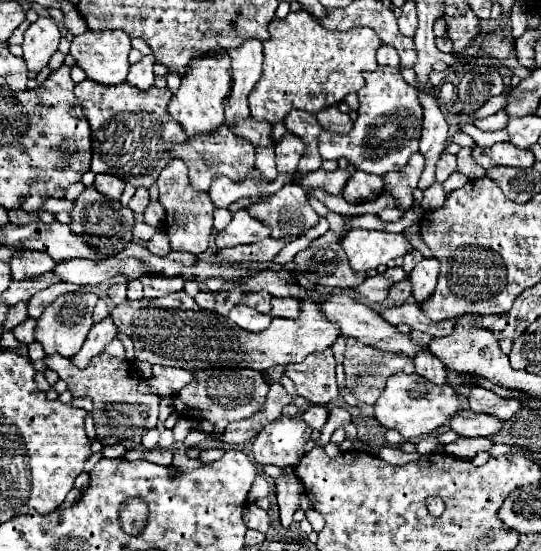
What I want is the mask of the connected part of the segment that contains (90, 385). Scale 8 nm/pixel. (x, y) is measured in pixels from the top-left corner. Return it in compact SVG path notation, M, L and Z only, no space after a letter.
M107 352L97 354L87 368L75 368L69 358L45 356L45 364L67 382L69 392L77 396L87 396L93 400L93 420L97 438L103 446L123 444L125 448L135 448L141 444L141 436L157 426L159 396L151 392L149 382L139 376L135 366L127 360L109 356Z

